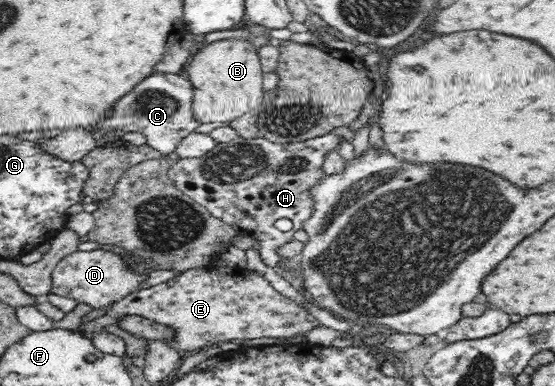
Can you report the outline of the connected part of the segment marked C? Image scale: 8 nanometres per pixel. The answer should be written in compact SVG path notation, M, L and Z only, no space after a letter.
M153 73L142 83L139 83L126 97L115 103L111 117L107 123L96 126L100 133L111 129L124 131L139 131L146 137L146 144L159 151L161 155L174 157L177 146L187 135L199 126L192 121L190 107L192 104L193 90L183 73Z

